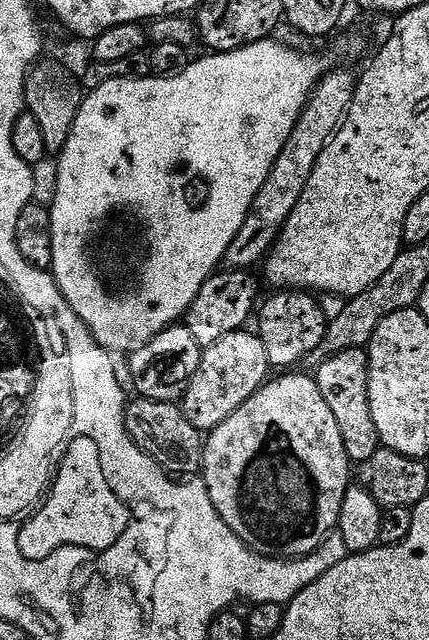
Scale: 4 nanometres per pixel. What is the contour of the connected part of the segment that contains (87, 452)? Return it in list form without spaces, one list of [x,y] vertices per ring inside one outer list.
[[[76,436],[69,441],[68,447],[64,450],[64,459],[60,462],[55,478],[52,479],[52,489],[48,491],[39,509],[23,523],[24,530],[21,529],[18,533],[18,548],[21,556],[31,562],[46,560],[46,556],[58,552],[63,546],[77,546],[83,550],[103,552],[118,541],[122,532],[126,532],[129,517],[126,504],[117,496],[114,488],[110,488],[106,472],[102,472],[98,444],[94,444],[94,440],[89,438]]]

